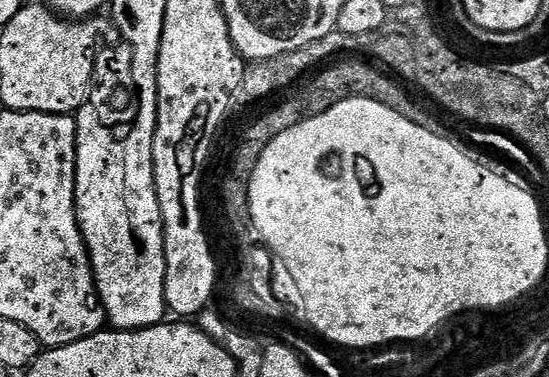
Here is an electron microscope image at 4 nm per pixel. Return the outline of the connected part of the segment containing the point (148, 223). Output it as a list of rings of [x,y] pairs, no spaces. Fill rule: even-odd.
[[[145,92],[145,116],[141,116],[141,124],[129,124],[129,128],[121,128],[121,124],[101,124],[101,116],[92,116],[81,110],[75,116],[77,122],[77,221],[81,224],[81,233],[85,245],[89,247],[89,260],[93,263],[93,276],[97,279],[97,295],[105,308],[108,323],[117,330],[136,330],[152,328],[154,324],[166,319],[165,279],[167,278],[167,258],[165,257],[165,222],[161,219],[161,200],[157,197],[157,177],[159,165],[155,159],[153,139],[157,133],[157,92]]]

